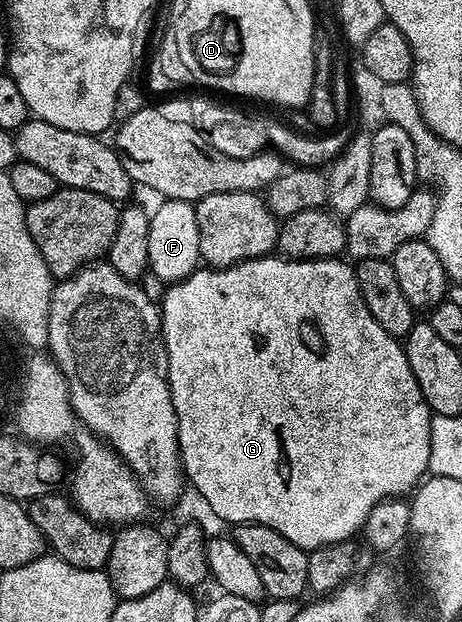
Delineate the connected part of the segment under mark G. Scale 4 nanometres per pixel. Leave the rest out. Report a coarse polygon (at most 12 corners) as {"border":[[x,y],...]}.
{"border":[[354,266],[199,267],[159,302],[184,480],[350,540],[430,407]]}

